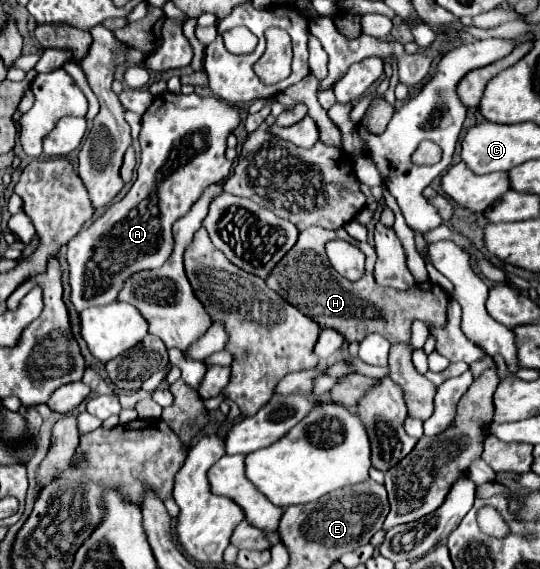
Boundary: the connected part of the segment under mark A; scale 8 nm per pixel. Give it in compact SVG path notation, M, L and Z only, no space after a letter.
M162 93L158 95L148 111L142 115L142 131L140 131L140 165L138 175L126 197L118 203L112 203L104 215L100 215L90 227L82 229L68 243L68 271L70 271L70 301L76 311L84 311L86 307L110 305L116 301L116 293L120 285L128 279L128 275L160 267L168 255L172 253L172 223L184 217L190 207L202 197L208 185L222 183L232 173L232 161L226 159L226 137L240 123L238 109L228 105L226 101L214 99L210 95L202 97L198 93L182 95L182 93Z

